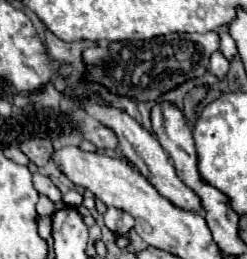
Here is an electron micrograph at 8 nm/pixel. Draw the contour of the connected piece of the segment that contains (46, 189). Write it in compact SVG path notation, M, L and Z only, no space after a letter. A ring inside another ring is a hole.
M35 173L35 175L33 175L33 185L35 185L35 189L37 189L39 195L49 197L53 203L61 203L61 201L63 201L61 191L55 187L55 183L53 183L49 177L45 177L45 175L41 175L41 173Z

